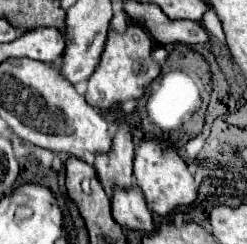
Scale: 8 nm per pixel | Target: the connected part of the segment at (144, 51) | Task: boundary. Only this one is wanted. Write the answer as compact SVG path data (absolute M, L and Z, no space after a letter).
M129 22L125 32L115 30L109 32L101 64L87 82L87 94L85 94L87 102L99 110L107 110L141 96L145 88L153 82L153 78L161 74L161 66L151 58L151 52L153 52L153 40L141 24Z

